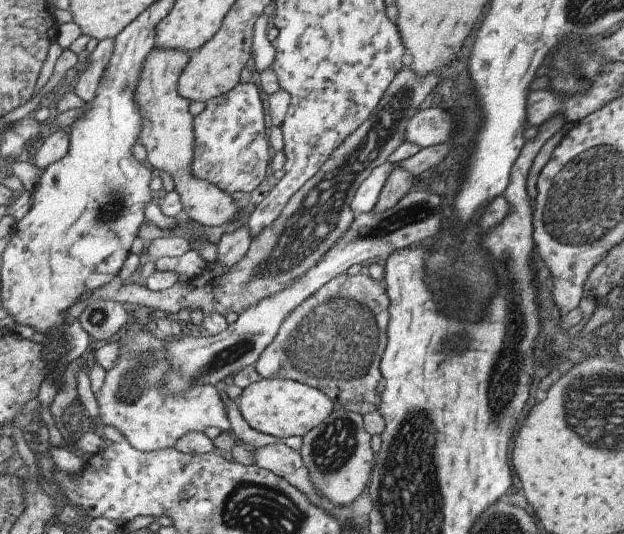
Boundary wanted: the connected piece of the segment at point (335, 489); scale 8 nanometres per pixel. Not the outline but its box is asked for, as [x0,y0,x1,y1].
[300,407,376,505]

